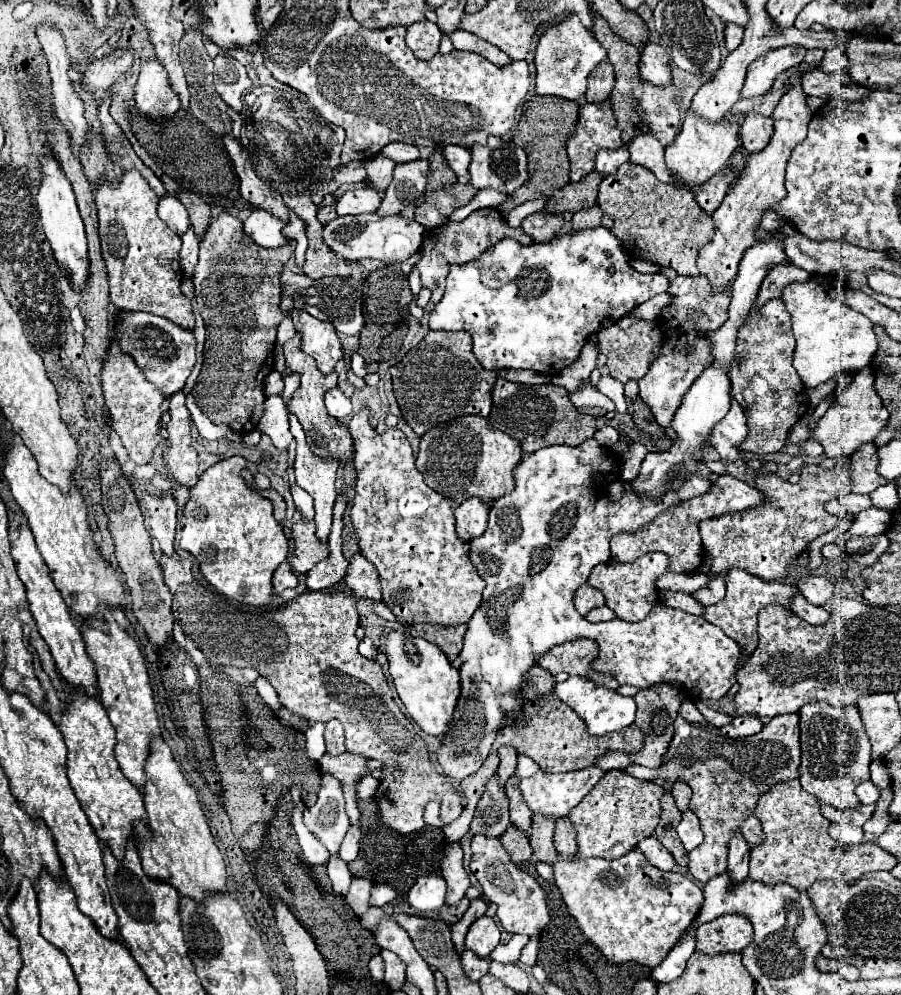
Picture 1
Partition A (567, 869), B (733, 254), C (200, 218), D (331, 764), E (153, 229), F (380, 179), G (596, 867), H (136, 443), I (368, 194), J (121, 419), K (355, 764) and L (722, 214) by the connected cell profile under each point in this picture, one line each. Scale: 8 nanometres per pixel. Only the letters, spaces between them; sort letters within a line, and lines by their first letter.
A G
B L
C
D K
E
F
H J
I

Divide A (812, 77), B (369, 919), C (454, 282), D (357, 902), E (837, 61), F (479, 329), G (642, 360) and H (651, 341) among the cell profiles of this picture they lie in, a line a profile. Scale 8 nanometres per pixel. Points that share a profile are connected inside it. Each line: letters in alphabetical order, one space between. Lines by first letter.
A
B
C F
D
E
G H

